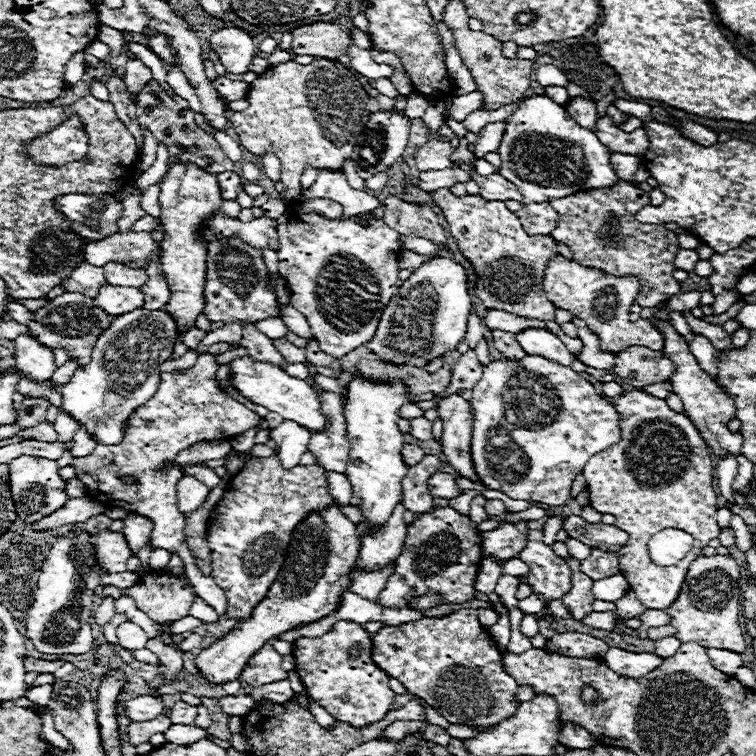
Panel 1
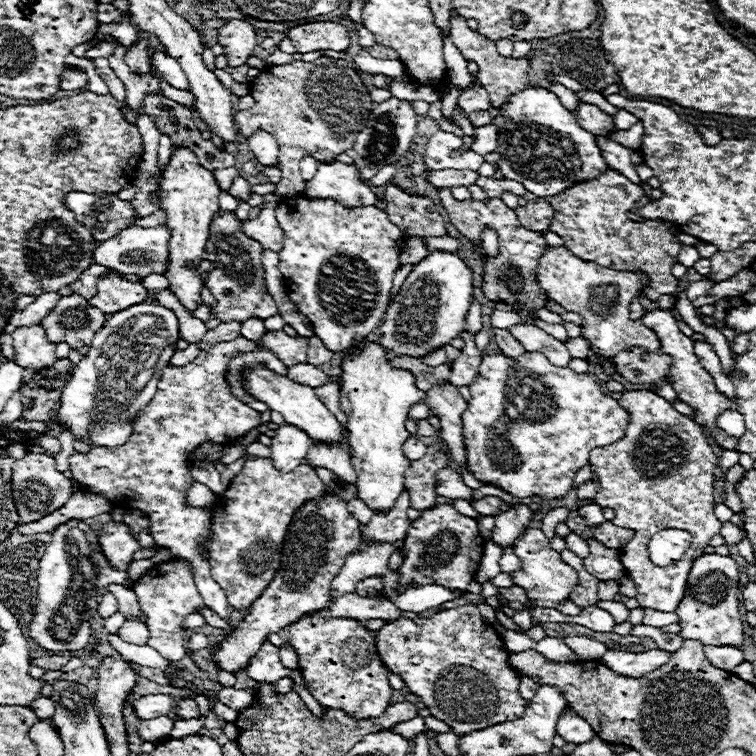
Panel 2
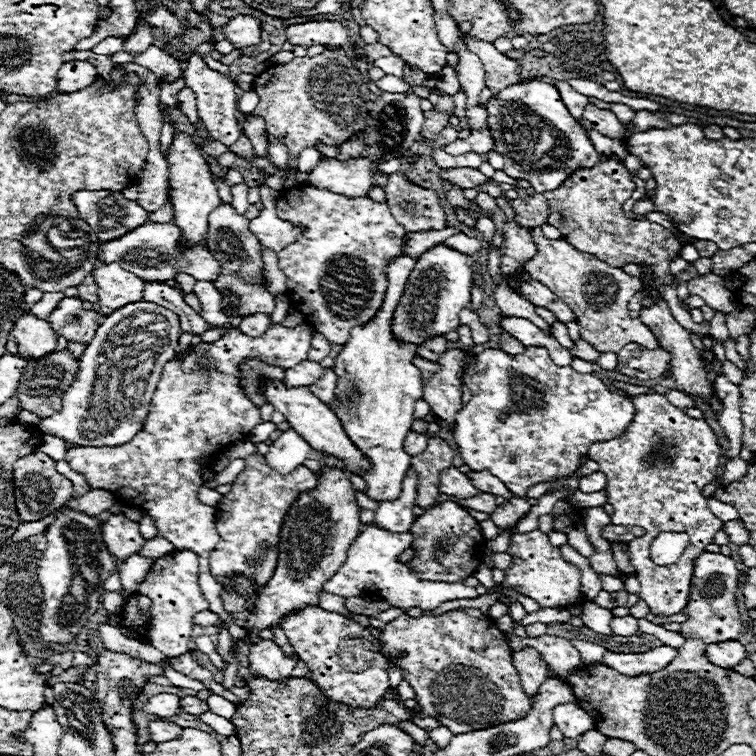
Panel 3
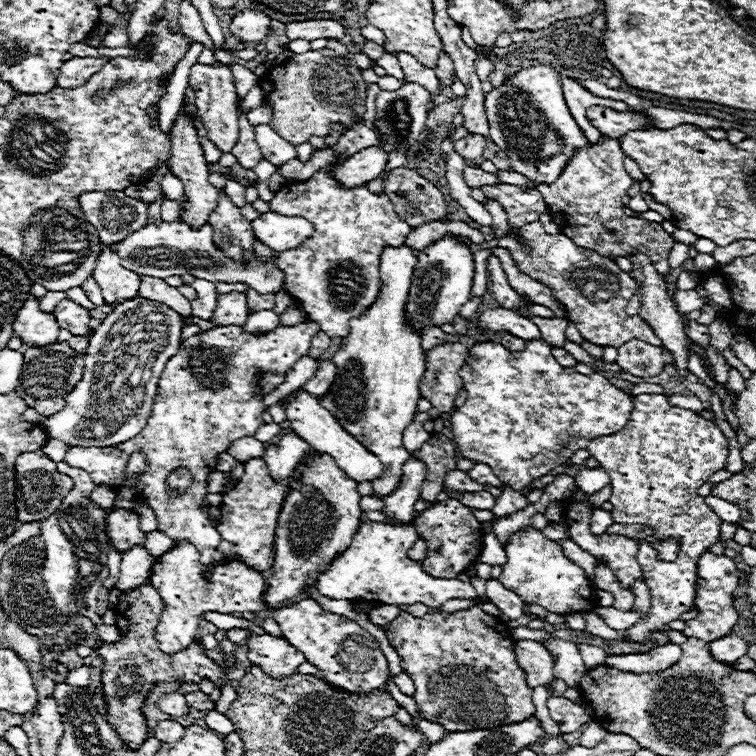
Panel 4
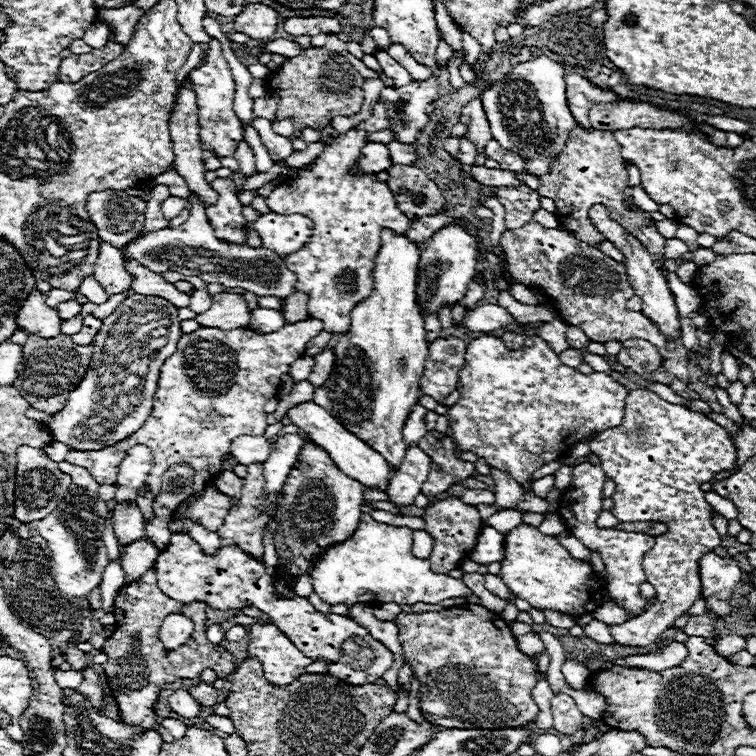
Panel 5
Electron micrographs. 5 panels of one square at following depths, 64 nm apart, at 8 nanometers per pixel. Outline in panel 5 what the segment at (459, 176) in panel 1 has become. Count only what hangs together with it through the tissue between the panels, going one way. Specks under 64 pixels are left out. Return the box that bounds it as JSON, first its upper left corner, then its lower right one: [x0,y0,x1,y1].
[468,166,524,186]

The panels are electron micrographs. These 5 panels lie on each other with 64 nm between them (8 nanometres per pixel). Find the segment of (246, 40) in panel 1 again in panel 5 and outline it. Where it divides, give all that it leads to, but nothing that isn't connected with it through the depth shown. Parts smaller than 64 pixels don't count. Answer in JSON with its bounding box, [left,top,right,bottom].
[234,4,278,40]

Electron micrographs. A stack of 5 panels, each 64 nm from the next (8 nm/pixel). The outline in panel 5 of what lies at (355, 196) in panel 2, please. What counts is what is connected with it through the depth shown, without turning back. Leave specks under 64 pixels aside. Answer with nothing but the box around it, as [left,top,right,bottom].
[358,142,392,172]

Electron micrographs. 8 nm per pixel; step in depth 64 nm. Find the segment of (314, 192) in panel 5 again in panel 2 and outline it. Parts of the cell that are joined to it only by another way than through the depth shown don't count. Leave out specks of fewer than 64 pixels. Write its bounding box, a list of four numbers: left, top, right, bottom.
[276,194,404,352]

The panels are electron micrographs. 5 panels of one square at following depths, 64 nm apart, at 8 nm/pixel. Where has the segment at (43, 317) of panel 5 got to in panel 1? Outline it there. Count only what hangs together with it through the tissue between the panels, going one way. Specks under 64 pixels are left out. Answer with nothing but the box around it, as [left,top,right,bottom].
[14,332,58,382]

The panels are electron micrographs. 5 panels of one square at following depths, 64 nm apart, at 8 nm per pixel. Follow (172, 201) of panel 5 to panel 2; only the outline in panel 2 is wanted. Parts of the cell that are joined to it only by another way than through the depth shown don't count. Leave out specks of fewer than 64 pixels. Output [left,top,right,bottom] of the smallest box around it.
[136,210,166,226]

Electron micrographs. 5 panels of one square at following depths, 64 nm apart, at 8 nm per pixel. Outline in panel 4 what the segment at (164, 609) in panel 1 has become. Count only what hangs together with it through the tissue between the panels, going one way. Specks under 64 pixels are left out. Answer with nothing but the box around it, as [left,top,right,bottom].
[152,540,268,654]

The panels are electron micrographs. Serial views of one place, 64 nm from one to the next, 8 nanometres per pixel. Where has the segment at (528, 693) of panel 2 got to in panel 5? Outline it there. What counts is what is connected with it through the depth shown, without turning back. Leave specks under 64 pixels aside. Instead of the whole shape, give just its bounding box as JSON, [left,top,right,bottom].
[516,632,544,656]

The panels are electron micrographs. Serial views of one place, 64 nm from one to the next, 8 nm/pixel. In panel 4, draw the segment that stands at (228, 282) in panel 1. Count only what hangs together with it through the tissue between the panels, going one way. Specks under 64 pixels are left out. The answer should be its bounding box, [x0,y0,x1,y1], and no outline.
[208,192,276,312]

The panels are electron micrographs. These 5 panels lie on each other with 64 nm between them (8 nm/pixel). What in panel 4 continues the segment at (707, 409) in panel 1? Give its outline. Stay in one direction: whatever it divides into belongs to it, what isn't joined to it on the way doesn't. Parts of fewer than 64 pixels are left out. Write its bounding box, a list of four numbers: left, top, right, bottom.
[630,252,688,376]

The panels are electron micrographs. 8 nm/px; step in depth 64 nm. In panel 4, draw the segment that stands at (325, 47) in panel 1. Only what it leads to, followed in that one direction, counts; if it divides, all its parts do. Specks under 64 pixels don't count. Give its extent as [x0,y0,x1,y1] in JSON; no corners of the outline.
[286,20,346,40]

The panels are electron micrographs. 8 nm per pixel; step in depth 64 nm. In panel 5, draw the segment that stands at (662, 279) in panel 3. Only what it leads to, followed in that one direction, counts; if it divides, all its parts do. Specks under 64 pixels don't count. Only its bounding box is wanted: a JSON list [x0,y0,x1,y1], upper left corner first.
[538,122,666,258]

